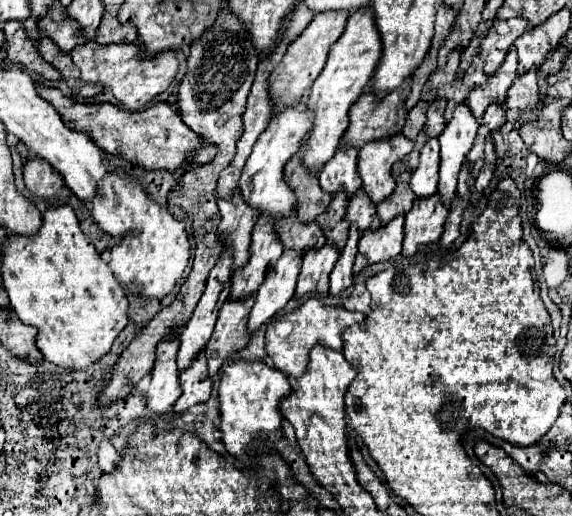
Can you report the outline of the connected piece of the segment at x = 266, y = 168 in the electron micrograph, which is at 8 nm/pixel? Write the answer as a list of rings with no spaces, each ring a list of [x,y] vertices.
[[[299,99],[299,103],[291,103],[289,107],[275,113],[267,129],[259,135],[253,147],[253,153],[249,155],[245,163],[239,185],[241,185],[241,193],[245,201],[253,205],[261,215],[267,213],[273,219],[281,219],[281,217],[287,217],[289,211],[293,209],[297,199],[285,181],[283,169],[285,169],[285,163],[297,153],[303,137],[309,133],[311,127],[313,127],[313,111],[309,111],[305,99]]]

